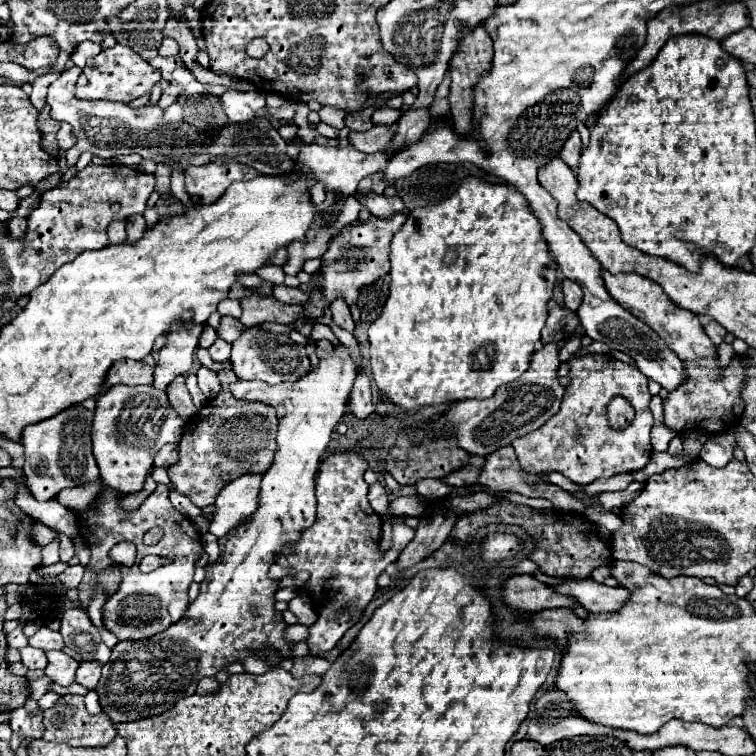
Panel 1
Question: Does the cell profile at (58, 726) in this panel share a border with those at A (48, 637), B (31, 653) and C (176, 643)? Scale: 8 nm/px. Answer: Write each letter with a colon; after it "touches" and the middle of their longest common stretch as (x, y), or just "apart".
A: apart
B: apart
C: touches (108, 716)

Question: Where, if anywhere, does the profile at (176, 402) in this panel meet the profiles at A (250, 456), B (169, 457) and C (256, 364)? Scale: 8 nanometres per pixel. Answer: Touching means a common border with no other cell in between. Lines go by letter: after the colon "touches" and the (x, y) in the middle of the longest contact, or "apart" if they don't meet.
A: touches (193, 416)
B: apart
C: apart

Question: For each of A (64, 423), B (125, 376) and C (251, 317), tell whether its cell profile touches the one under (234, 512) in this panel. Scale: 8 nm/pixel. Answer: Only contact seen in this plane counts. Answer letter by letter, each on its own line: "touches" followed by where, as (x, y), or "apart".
A: apart
B: apart
C: apart

